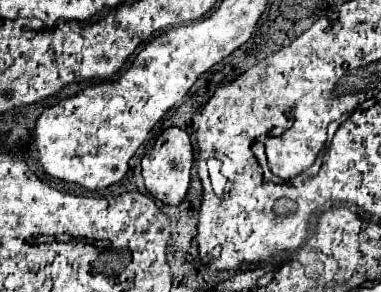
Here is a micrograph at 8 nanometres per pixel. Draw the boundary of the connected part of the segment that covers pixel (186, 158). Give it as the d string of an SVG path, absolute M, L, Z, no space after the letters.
M169 127L165 129L153 149L143 157L141 165L143 165L143 179L145 179L145 187L149 189L149 193L165 203L165 205L179 205L189 189L189 173L191 173L191 163L193 163L193 147L191 147L191 139L189 135L179 129L179 127Z

